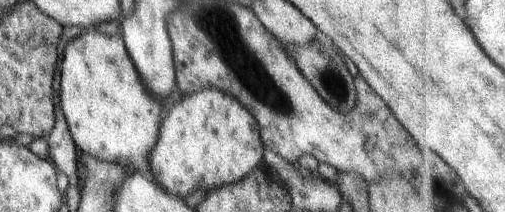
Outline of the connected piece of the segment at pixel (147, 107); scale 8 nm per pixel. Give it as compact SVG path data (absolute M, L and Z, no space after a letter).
M91 27L63 45L61 54L60 105L76 147L95 159L125 164L129 169L147 175L148 157L157 141L159 124L168 106L152 98L143 87L120 35L108 36Z

